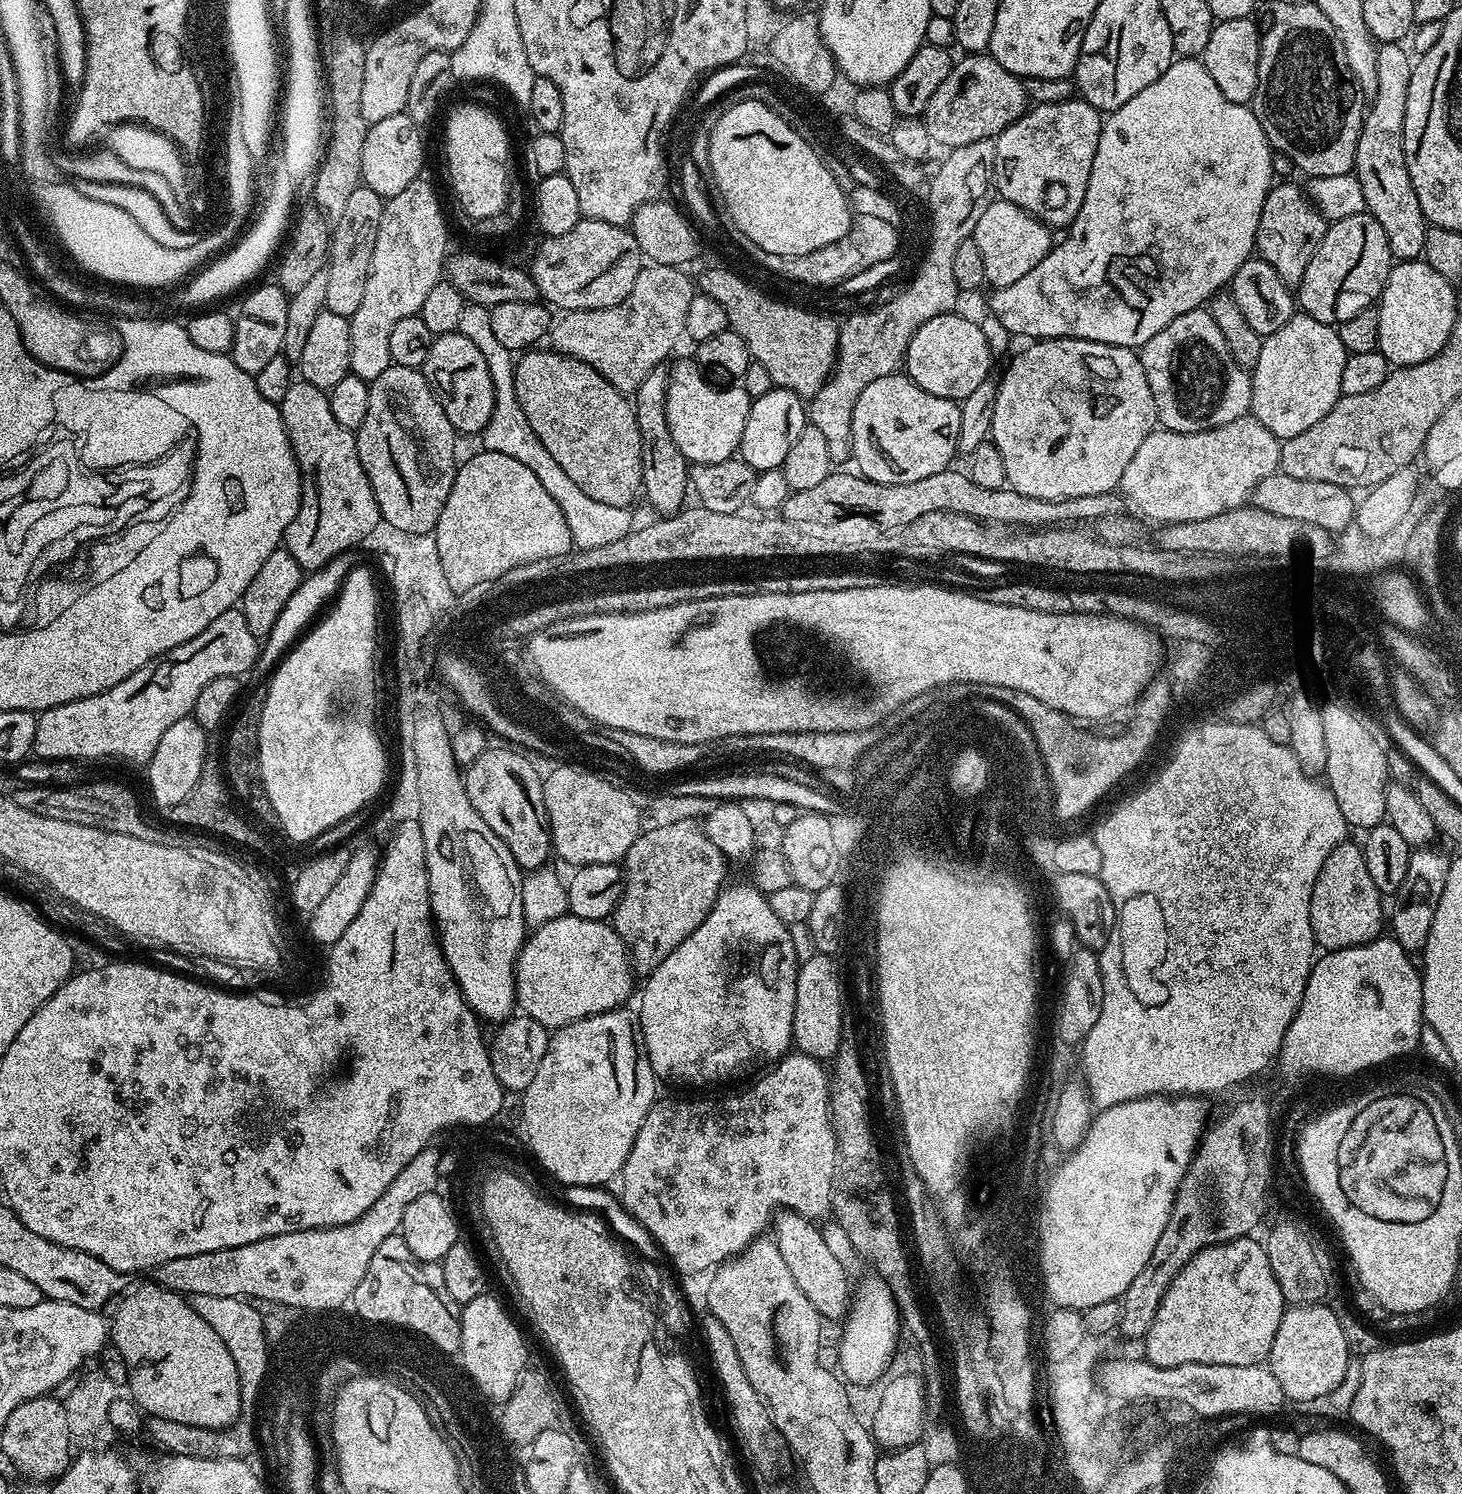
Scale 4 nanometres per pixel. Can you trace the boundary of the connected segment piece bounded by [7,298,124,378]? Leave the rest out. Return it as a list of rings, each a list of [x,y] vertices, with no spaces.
[[[10,298],[8,309],[11,317],[18,326],[18,334],[26,346],[26,350],[40,364],[48,368],[56,368],[59,372],[71,372],[73,376],[94,377],[103,376],[119,362],[124,349],[124,343],[119,333],[109,332],[103,327],[86,325],[82,319],[73,319],[73,315],[66,311],[52,312],[22,312],[18,308],[22,300]]]

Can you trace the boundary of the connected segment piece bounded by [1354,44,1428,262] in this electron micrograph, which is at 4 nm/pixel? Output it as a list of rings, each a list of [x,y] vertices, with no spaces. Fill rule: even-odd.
[[[1400,44],[1379,45],[1378,90],[1371,96],[1364,114],[1354,169],[1356,181],[1362,186],[1365,209],[1380,223],[1382,230],[1386,230],[1386,242],[1390,242],[1392,258],[1396,262],[1417,259],[1424,251],[1424,239],[1428,233],[1404,157],[1406,94],[1410,90],[1413,67],[1414,60],[1407,47]]]

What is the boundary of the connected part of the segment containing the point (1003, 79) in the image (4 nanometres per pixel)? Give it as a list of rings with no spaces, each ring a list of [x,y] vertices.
[[[968,54],[953,63],[950,74],[946,74],[942,86],[938,86],[934,98],[930,98],[930,106],[926,106],[922,117],[926,130],[930,134],[933,145],[951,150],[958,146],[970,146],[970,142],[982,142],[999,136],[1006,126],[1010,126],[1019,116],[1023,116],[1030,107],[1028,91],[1024,88],[1021,77],[1010,74],[990,54]]]

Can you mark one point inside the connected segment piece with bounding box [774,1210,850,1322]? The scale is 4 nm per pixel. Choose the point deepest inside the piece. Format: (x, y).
(815, 1270)

